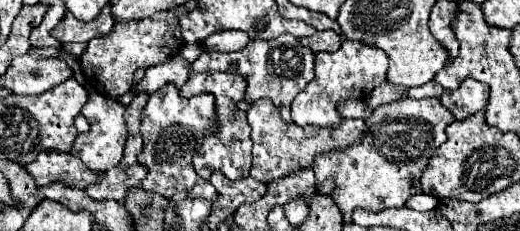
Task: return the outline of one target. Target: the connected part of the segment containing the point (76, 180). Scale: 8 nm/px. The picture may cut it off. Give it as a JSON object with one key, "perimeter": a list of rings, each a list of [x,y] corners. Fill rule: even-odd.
{"perimeter":[[[42,151],[24,169],[34,177],[38,187],[44,187],[54,181],[62,181],[70,187],[86,189],[88,185],[98,181],[98,173],[88,169],[82,161],[78,161],[78,157],[70,153]]]}

